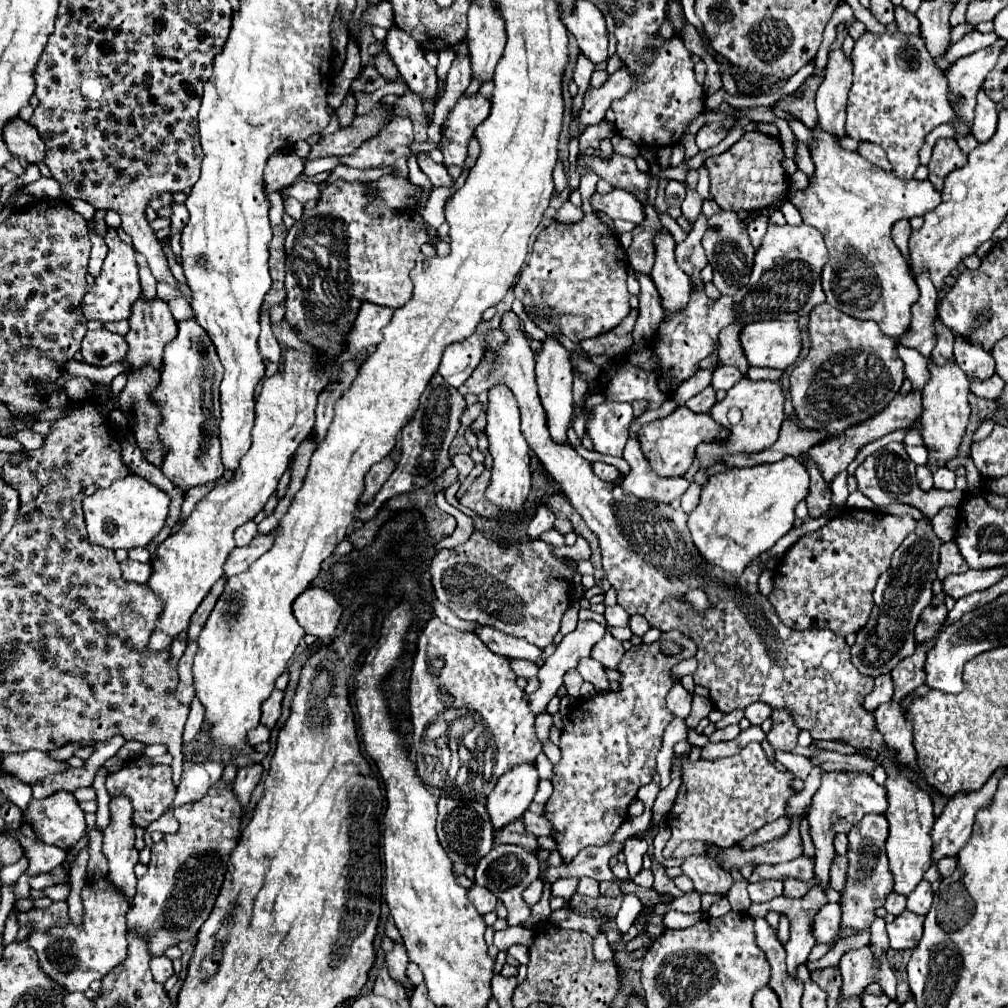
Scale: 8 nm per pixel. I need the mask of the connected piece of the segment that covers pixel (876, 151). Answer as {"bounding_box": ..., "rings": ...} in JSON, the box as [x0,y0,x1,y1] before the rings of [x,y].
{"bounding_box":[858,142,892,172],"rings":[[[862,142],[858,154],[862,154],[862,158],[866,158],[868,162],[872,162],[874,166],[878,166],[878,168],[882,168],[882,170],[888,170],[888,172],[892,170],[892,164],[888,162],[886,152],[884,152],[880,146],[874,146],[874,144],[868,144],[868,142]]]}

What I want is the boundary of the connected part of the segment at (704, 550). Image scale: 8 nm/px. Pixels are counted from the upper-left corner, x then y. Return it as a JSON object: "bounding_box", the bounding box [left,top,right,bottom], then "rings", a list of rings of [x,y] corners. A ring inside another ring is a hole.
{"bounding_box":[688,456,808,576],"rings":[[[786,456],[774,464],[728,468],[710,476],[700,492],[700,504],[690,512],[688,530],[700,554],[738,576],[748,562],[770,550],[792,526],[794,508],[808,494],[808,470],[798,458]]]}

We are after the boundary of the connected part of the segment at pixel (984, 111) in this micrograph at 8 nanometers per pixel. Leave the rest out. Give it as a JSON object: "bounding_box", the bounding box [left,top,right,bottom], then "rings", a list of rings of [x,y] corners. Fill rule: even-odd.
{"bounding_box":[972,88,998,142],"rings":[[[984,88],[978,90],[978,104],[974,110],[974,122],[972,122],[972,134],[976,136],[978,142],[986,142],[994,136],[996,130],[996,120],[998,120],[998,112],[996,112],[996,104],[986,96]]]}

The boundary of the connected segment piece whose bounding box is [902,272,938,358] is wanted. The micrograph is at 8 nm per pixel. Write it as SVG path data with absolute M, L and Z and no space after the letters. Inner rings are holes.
M926 272L916 274L916 284L920 290L918 302L912 306L912 324L902 334L902 344L908 348L916 348L922 356L930 358L932 348L936 346L936 302L938 302L938 292L934 290L934 284Z

